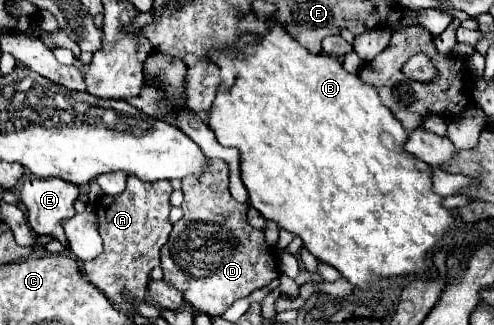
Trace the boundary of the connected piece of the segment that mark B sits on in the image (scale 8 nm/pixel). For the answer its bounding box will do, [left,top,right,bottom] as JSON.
[209,22,455,292]

